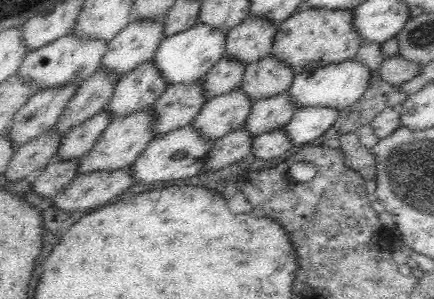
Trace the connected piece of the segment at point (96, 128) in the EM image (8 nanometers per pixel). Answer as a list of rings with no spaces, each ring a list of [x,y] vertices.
[[[104,109],[83,124],[70,128],[59,140],[52,162],[81,159],[89,150],[92,150],[93,144],[112,121],[112,117],[108,116]]]

